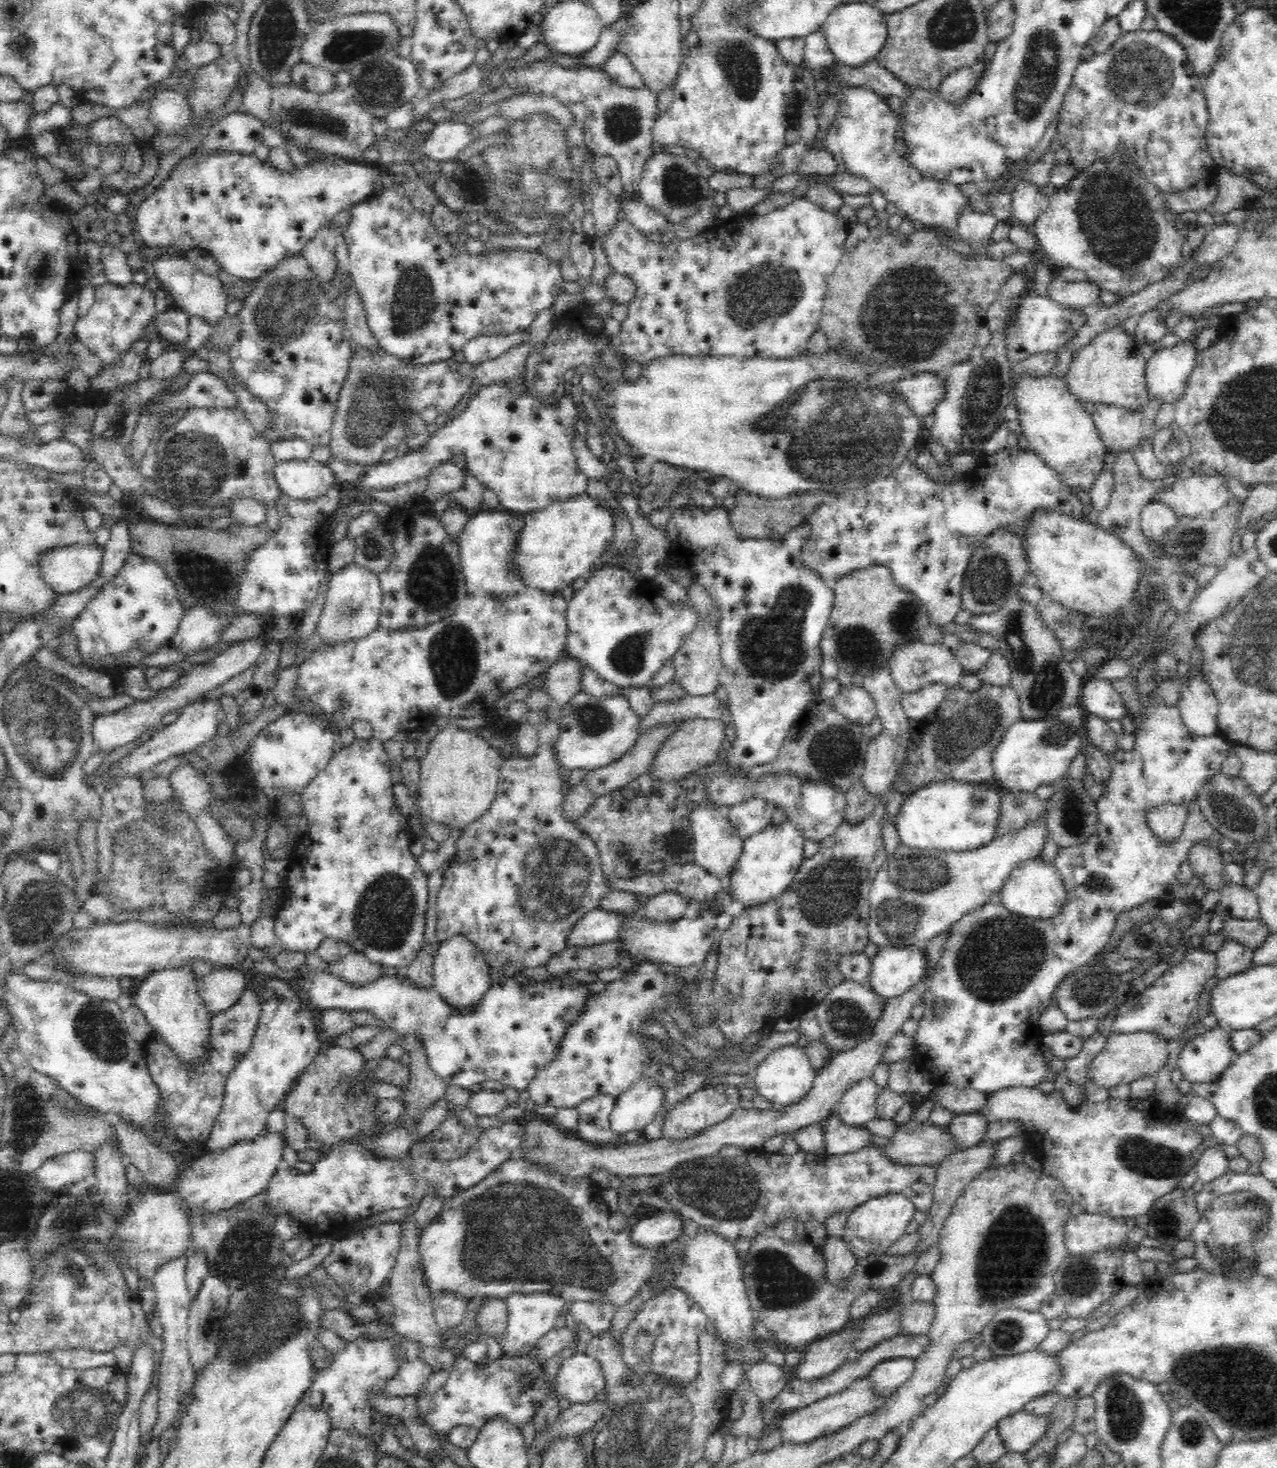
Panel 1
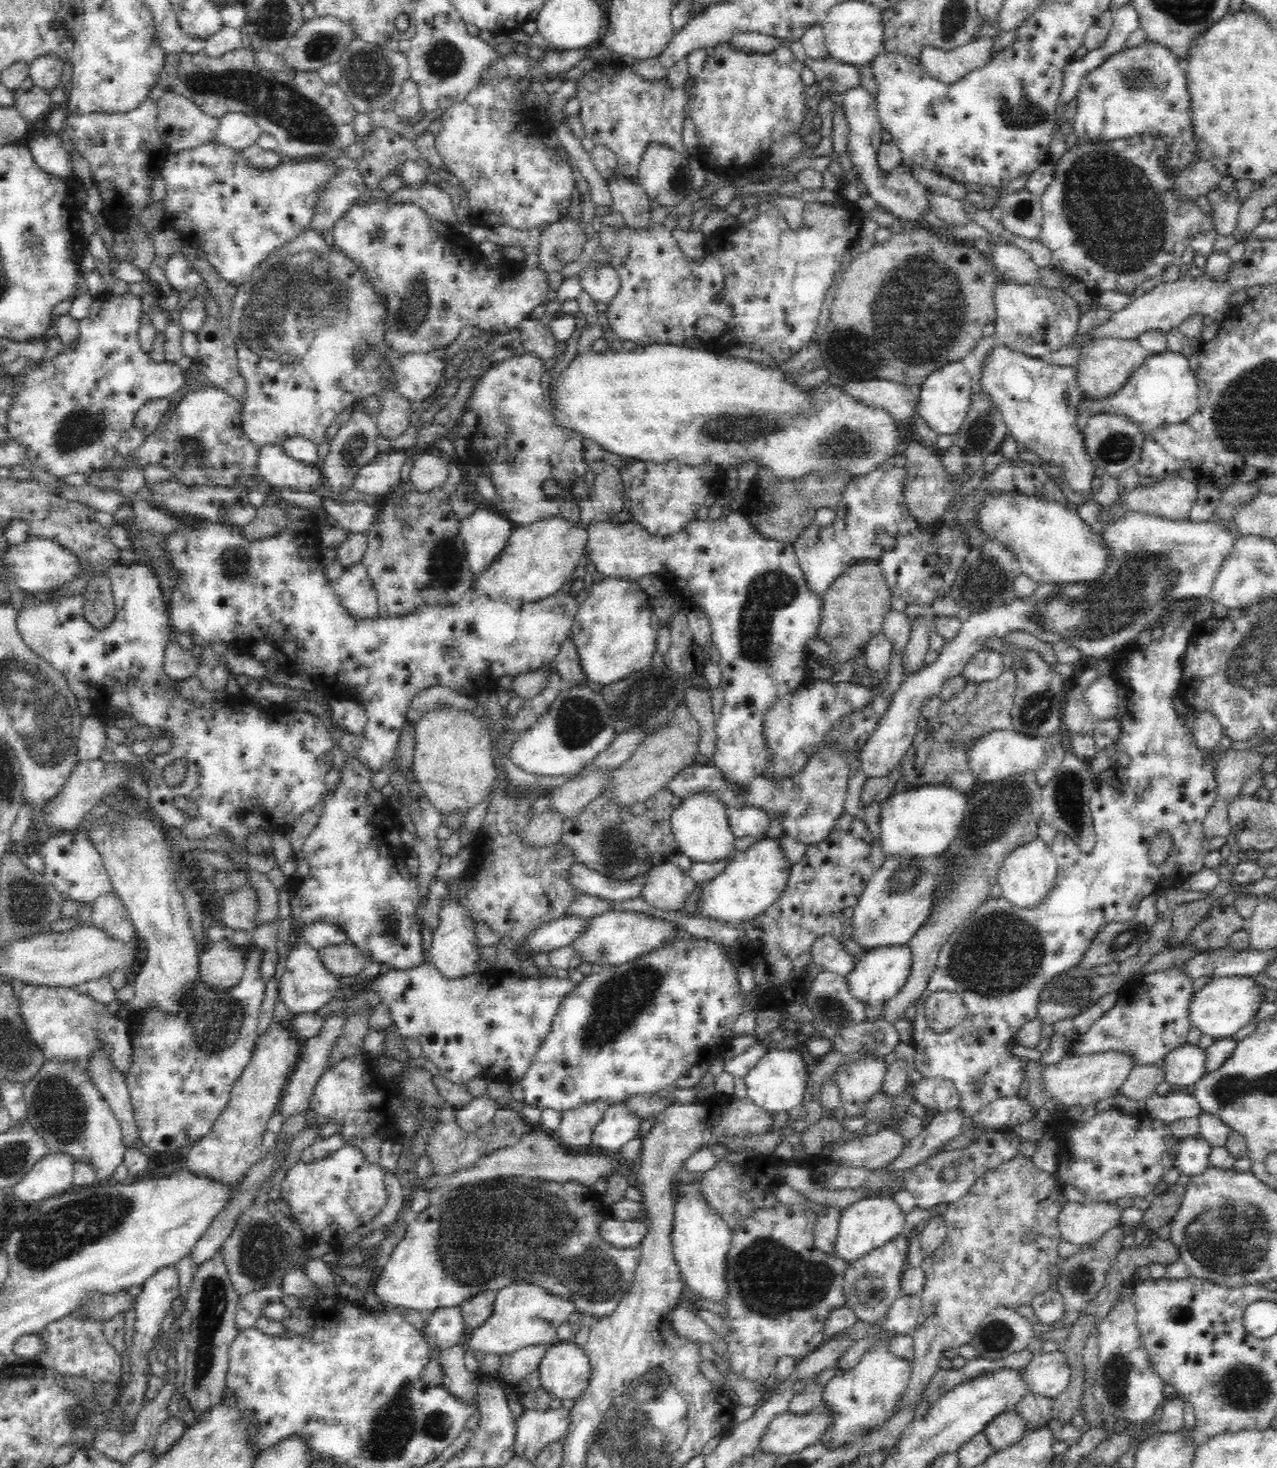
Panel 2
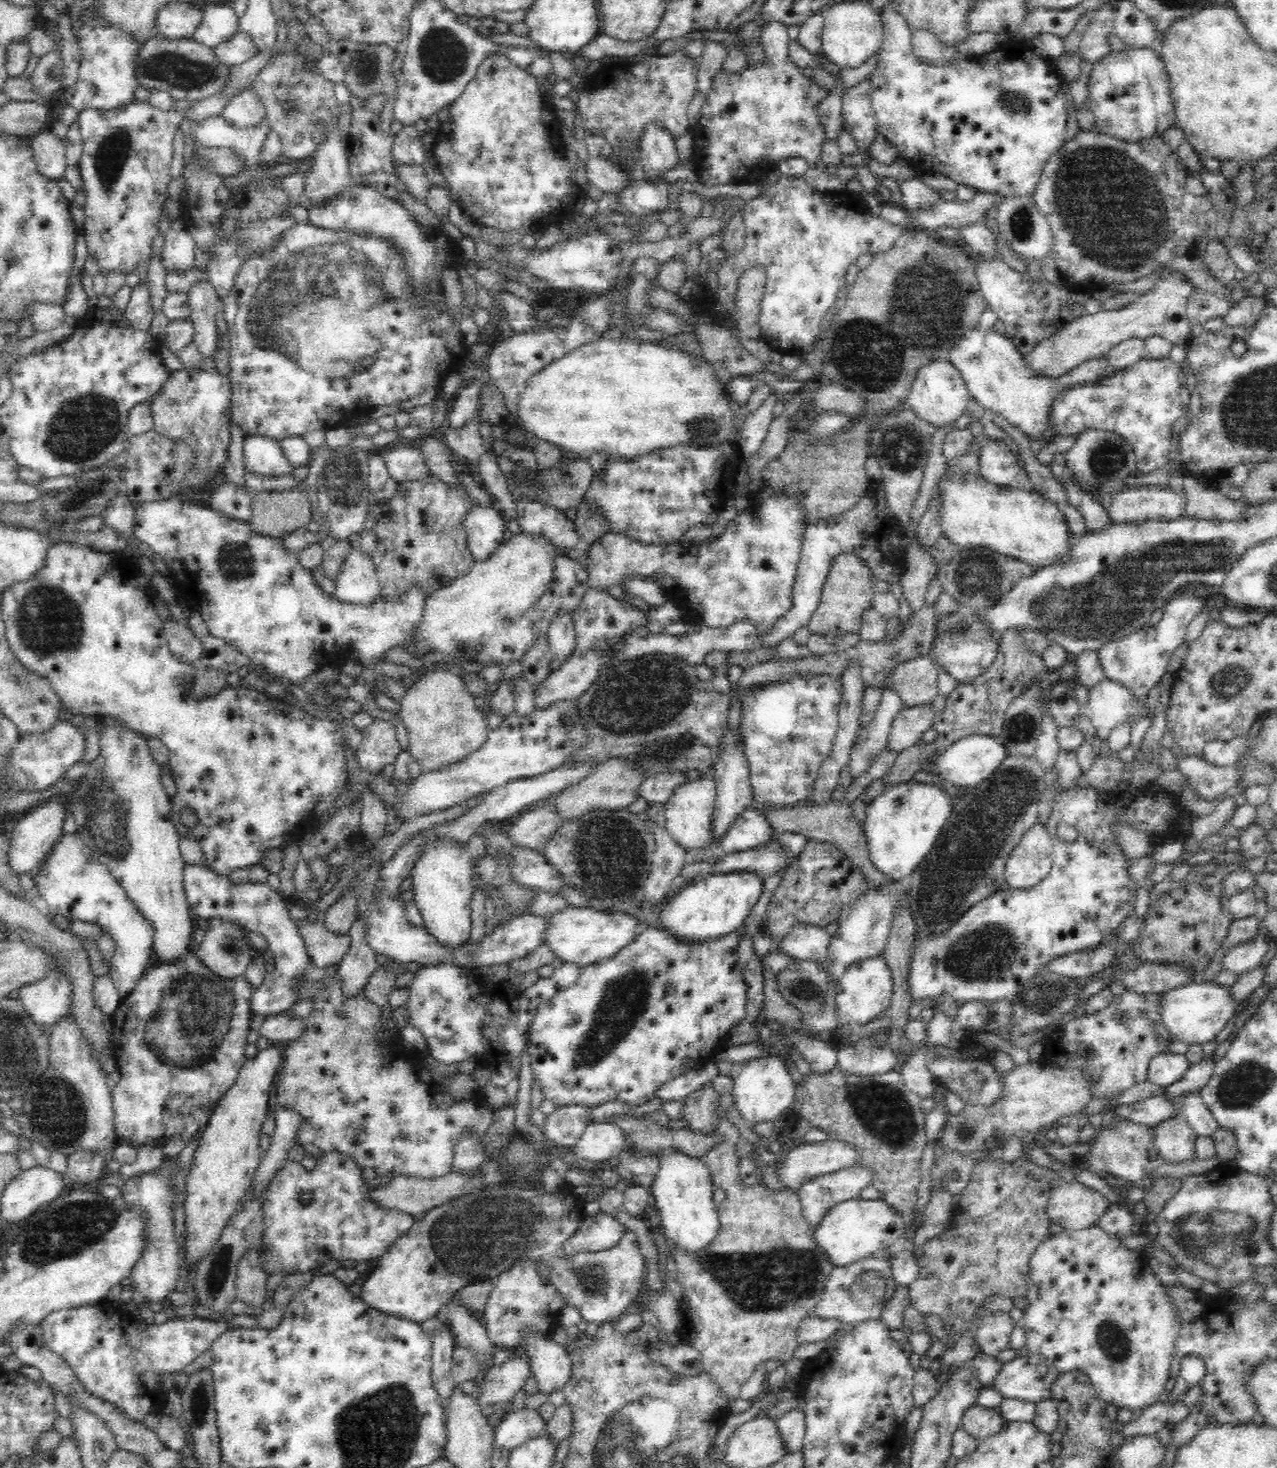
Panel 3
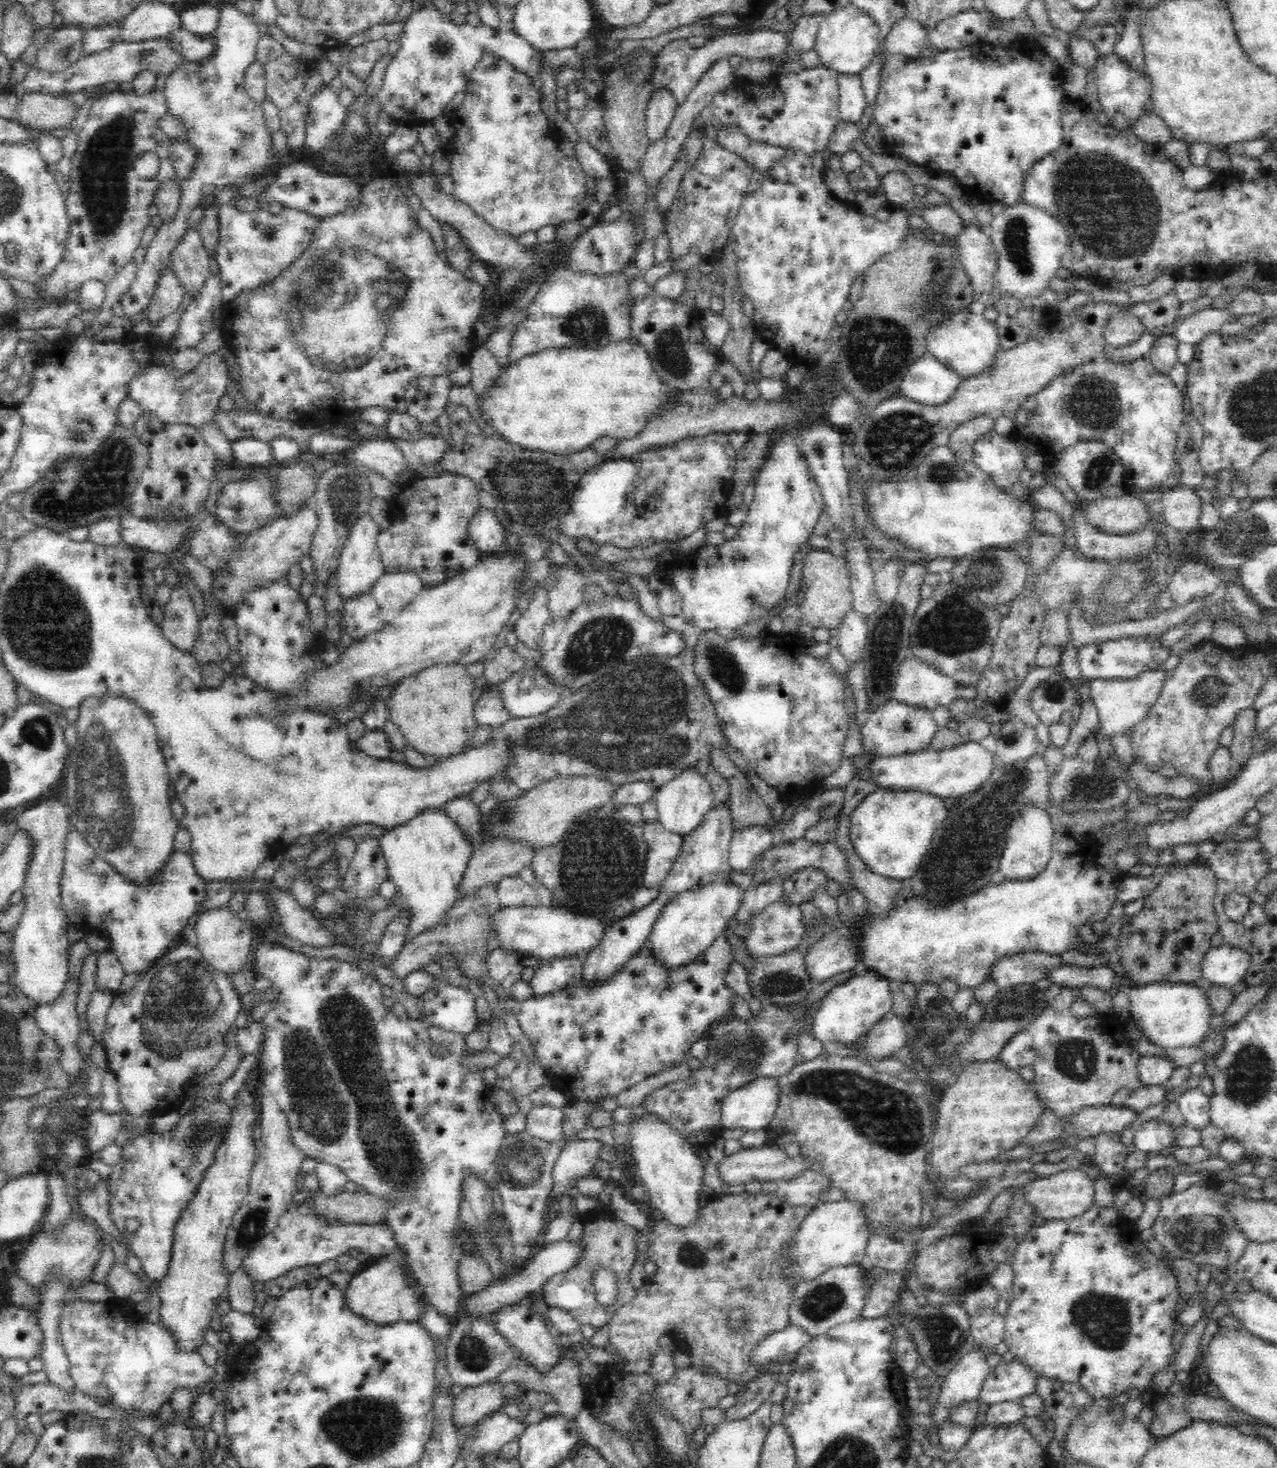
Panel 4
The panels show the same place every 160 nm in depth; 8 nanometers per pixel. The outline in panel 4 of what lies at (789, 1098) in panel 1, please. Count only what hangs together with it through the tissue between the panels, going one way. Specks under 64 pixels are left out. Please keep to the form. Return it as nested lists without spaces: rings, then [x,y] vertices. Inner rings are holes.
[[[758,1079],[722,1100],[718,1110],[718,1124],[722,1129],[764,1130],[778,1106],[776,1079]]]

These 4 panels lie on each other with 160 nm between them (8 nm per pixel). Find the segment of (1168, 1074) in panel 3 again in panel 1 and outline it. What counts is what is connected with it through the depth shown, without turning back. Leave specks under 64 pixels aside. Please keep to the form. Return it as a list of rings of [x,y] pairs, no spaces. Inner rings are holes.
[[[1215,1028],[1185,1044],[1175,1065],[1184,1080],[1191,1084],[1214,1080],[1216,1074],[1230,1064],[1235,1055],[1226,1047],[1226,1034]]]

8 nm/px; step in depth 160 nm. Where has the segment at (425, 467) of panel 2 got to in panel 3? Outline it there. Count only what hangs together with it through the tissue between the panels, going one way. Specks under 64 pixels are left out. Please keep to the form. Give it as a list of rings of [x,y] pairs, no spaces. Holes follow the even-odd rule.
[[[387,445],[377,448],[373,453],[382,460],[388,472],[388,478],[392,478],[394,482],[409,481],[426,474],[418,450],[411,446]]]

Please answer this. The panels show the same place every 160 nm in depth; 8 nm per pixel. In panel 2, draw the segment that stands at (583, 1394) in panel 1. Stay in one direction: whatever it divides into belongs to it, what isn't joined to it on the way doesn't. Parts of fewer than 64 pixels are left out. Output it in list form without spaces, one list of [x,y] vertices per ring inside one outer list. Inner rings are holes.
[[[568,1342],[547,1345],[537,1370],[540,1388],[554,1399],[565,1401],[581,1394],[590,1377],[586,1356],[575,1344]]]

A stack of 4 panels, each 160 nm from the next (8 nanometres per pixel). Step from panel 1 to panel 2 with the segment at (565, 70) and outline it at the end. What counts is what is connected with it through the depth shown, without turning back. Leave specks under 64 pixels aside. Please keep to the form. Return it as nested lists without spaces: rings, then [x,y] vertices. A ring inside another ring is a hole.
[[[610,63],[597,64],[591,72],[580,75],[576,95],[579,96],[578,114],[585,136],[591,138],[594,144],[602,142],[612,149],[615,172],[635,178],[642,152],[646,144],[654,140],[666,142],[674,150],[691,158],[693,154],[688,151],[682,139],[682,125],[689,100],[685,83],[672,84],[667,72],[662,76],[644,76],[637,70],[637,65],[624,64],[614,71],[614,82],[610,82],[613,72]]]

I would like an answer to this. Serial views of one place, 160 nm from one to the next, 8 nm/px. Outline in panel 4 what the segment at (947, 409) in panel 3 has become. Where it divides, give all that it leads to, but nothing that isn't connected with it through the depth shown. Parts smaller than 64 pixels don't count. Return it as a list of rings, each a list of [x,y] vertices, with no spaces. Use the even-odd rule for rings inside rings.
[[[924,351],[902,372],[900,393],[922,403],[945,402],[961,382],[961,374]]]

